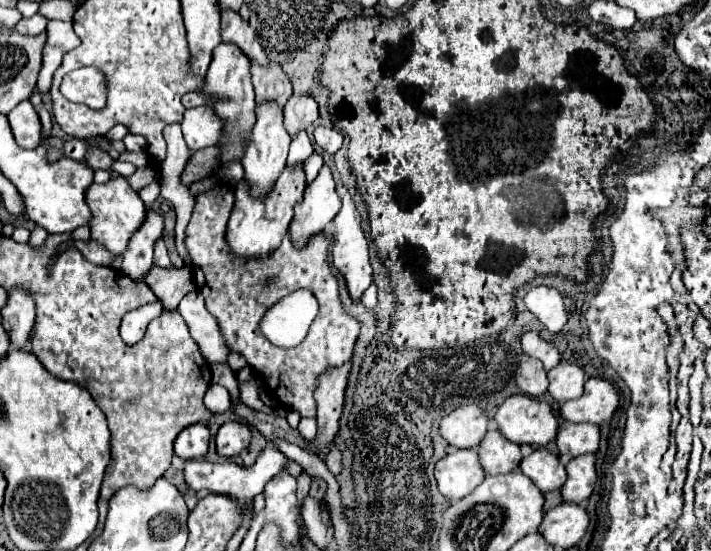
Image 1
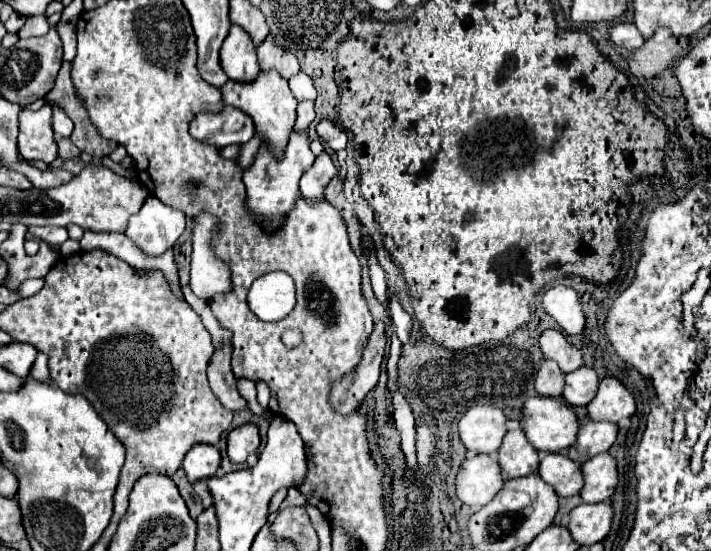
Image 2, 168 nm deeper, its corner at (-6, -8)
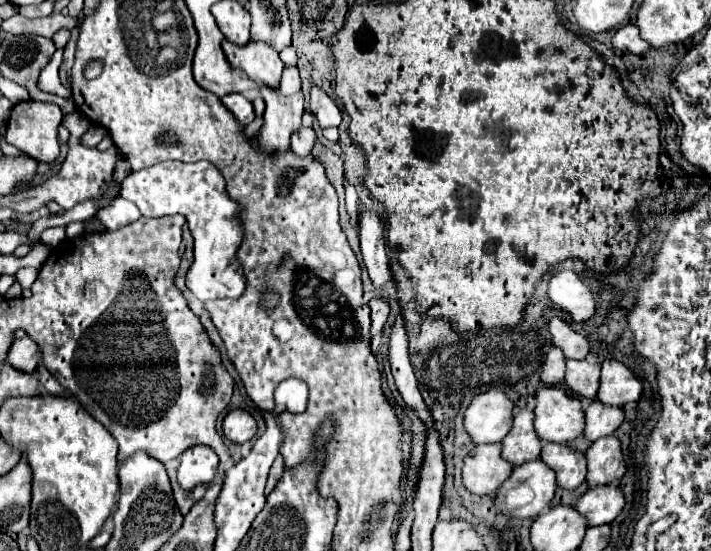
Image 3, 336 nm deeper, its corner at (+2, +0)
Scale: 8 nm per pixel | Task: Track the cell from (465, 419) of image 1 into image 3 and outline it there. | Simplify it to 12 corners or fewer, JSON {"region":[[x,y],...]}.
{"region":[[501,389],[477,395],[465,411],[475,443],[499,443],[513,425]]}

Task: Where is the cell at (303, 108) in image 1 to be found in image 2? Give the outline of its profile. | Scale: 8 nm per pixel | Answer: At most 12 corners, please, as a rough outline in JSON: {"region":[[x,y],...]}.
{"region":[[305,73],[289,79],[295,99],[315,101],[317,91]]}

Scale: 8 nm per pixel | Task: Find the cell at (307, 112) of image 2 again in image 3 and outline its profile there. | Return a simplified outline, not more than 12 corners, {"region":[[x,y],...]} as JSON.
{"region":[[295,65],[283,69],[281,93],[301,91]]}

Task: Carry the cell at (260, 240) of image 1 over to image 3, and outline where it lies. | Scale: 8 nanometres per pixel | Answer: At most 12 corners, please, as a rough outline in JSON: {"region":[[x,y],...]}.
{"region":[[267,85],[259,149],[289,149],[301,125],[303,93],[281,95]]}

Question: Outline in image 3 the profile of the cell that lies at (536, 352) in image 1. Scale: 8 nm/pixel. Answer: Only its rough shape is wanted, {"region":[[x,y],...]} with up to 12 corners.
{"region":[[563,317],[549,321],[553,345],[567,359],[585,359],[587,339],[573,331]]}

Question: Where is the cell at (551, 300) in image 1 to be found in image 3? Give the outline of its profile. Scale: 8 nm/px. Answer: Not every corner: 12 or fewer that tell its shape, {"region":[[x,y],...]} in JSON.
{"region":[[575,271],[551,279],[549,299],[577,323],[595,315],[595,297]]}

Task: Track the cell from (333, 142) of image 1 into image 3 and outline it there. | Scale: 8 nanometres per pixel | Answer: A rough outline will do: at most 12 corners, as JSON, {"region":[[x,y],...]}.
{"region":[[317,85],[311,89],[311,113],[319,125],[339,127],[341,111]]}

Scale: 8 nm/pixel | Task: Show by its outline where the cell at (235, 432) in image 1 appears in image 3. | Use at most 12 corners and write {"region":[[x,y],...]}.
{"region":[[233,409],[223,433],[233,443],[251,441],[257,421],[245,409]]}

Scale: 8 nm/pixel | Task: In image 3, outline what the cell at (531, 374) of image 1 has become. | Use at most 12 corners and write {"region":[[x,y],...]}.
{"region":[[551,347],[541,379],[559,385],[565,379],[565,355]]}

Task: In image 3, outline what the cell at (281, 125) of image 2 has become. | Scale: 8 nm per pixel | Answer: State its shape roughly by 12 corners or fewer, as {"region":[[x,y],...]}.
{"region":[[221,41],[227,61],[279,89],[283,61],[265,41]]}

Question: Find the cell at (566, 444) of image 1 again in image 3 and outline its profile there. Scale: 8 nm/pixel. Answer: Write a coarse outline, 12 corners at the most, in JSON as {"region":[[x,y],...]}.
{"region":[[593,401],[585,409],[583,435],[593,443],[623,423],[621,407]]}

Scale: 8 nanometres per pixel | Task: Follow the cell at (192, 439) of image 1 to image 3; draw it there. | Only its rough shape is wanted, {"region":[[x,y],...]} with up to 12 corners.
{"region":[[191,447],[179,459],[185,491],[213,481],[219,457],[211,447]]}

